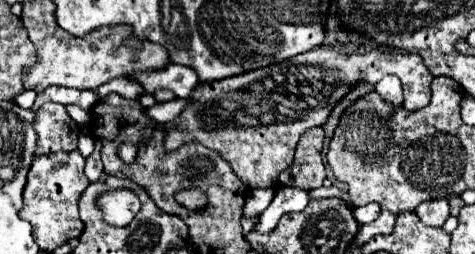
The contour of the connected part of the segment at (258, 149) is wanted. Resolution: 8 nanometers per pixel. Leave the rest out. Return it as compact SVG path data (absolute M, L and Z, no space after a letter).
M314 48L304 54L298 54L294 58L288 58L284 62L252 70L240 76L224 78L218 82L206 82L200 84L190 96L190 104L180 112L178 118L164 124L166 136L164 136L164 150L172 152L188 142L200 142L206 148L212 148L218 152L234 170L234 174L244 182L248 190L254 188L276 188L278 186L278 174L284 172L292 160L294 160L294 148L308 128L324 126L328 116L332 114L334 106L360 82L376 84L382 76L394 74L402 82L404 92L404 108L406 110L418 110L424 108L424 104L430 102L430 82L432 74L424 66L422 58L418 54L392 54L392 58L382 58L380 52L372 50L368 54L342 54L338 50L330 48Z

